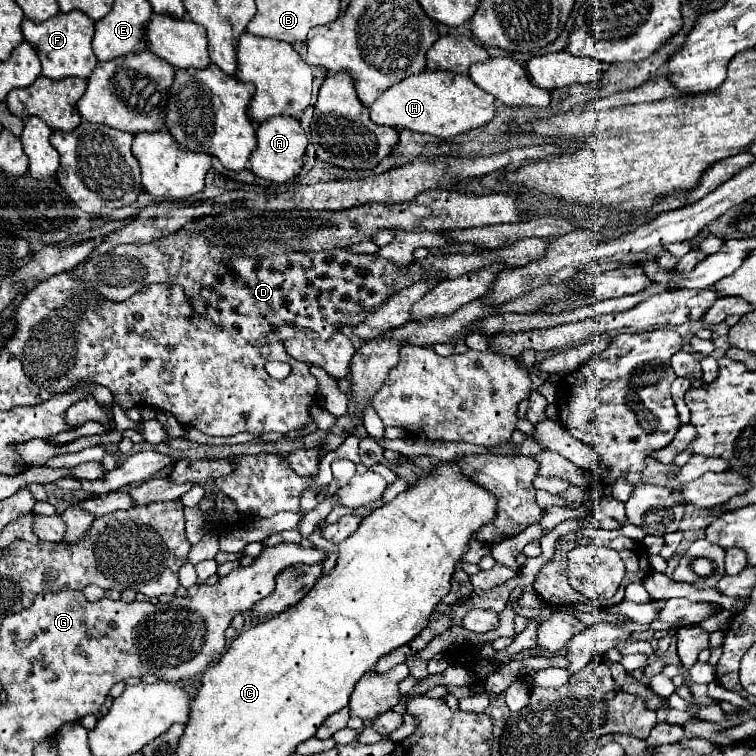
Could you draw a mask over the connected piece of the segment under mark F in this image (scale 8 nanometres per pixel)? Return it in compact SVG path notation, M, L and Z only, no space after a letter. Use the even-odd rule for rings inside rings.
M73 9L69 13L59 13L43 23L35 23L31 19L23 19L21 23L21 31L25 35L25 39L35 47L41 65L43 65L43 75L49 79L65 79L65 77L83 77L87 79L95 65L97 65L97 57L91 49L91 39L95 33L95 21L91 17L87 17L85 13Z

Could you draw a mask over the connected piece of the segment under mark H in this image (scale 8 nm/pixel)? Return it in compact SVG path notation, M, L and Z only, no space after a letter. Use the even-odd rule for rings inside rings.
M425 71L411 75L391 89L381 93L369 107L371 121L389 125L395 129L411 129L417 133L429 133L441 139L465 133L469 129L487 125L495 115L495 97L479 89L469 75L455 75L447 71Z

